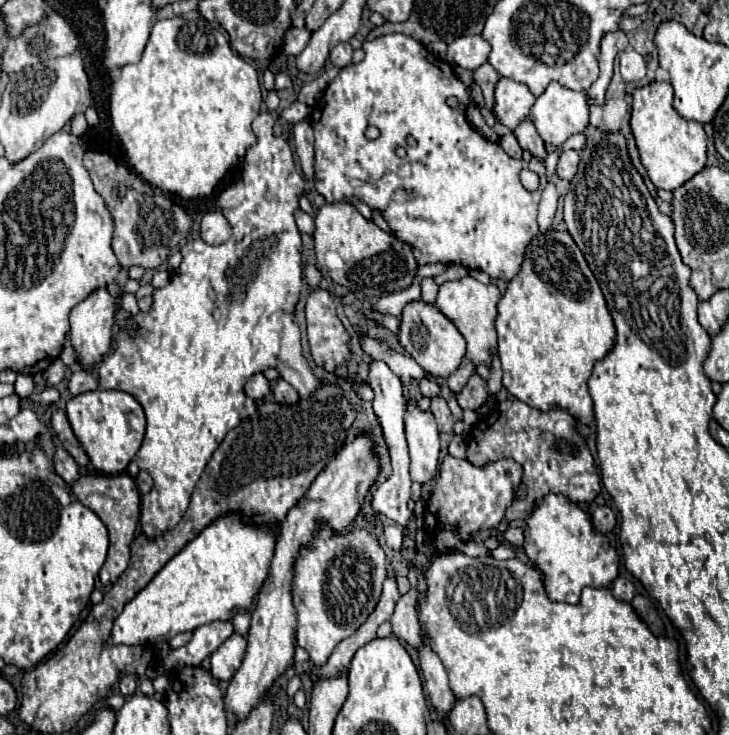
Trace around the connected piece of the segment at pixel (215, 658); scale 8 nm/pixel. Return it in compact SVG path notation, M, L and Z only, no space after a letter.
M233 633L213 655L211 655L211 675L217 681L229 681L239 669L245 655L245 637Z

